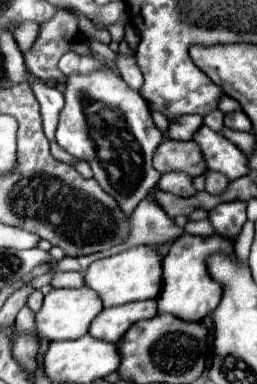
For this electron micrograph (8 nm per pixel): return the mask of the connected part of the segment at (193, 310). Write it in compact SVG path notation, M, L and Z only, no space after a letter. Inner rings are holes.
M181 235L173 241L169 253L163 257L163 287L157 301L157 313L169 313L181 321L201 321L207 317L221 299L221 287L211 279L205 269L205 259L217 251L231 251L233 243L223 237L195 237L195 235Z

